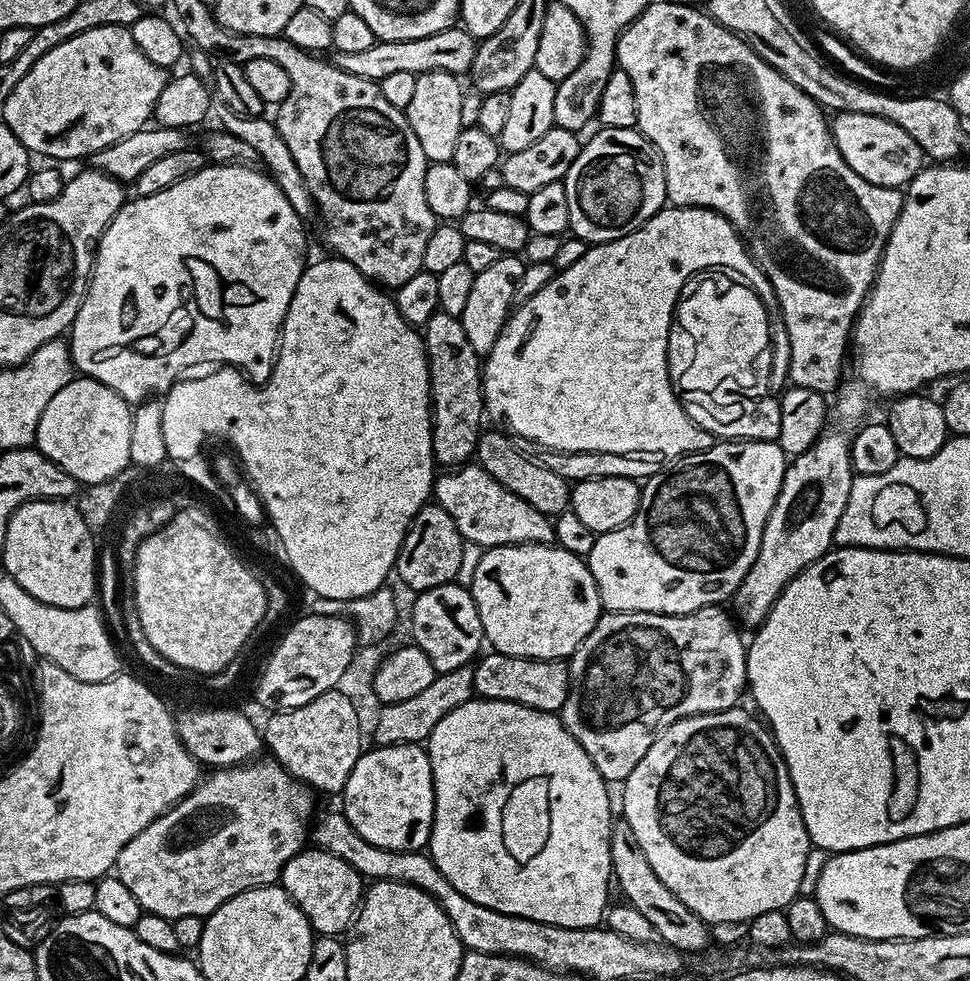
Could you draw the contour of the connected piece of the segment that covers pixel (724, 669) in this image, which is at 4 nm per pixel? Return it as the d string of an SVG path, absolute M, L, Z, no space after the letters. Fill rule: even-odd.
M708 604L704 608L681 616L667 616L661 612L604 612L594 626L594 630L590 630L590 634L586 634L586 638L578 646L578 650L574 650L574 654L567 661L568 673L570 674L570 690L558 715L564 721L566 730L570 730L570 734L580 743L582 750L586 750L590 762L594 762L594 766L600 771L605 781L613 782L612 780L617 780L617 782L623 782L627 780L630 770L634 770L634 766L638 766L638 762L642 762L646 750L650 750L650 746L656 741L660 732L666 730L674 722L678 722L687 716L730 710L741 703L740 695L743 692L745 695L748 682L748 650L746 640L740 637L741 629L738 627L737 621L729 613L728 617L723 612L724 610L719 604Z

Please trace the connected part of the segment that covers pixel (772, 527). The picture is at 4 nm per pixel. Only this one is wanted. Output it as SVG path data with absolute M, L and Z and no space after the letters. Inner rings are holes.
M828 430L820 435L801 456L795 457L787 465L785 476L782 478L781 492L778 494L774 508L765 522L765 529L762 530L758 554L754 558L746 578L738 586L734 597L734 605L736 604L735 619L745 629L747 629L746 627L749 630L759 628L761 622L770 614L774 602L780 597L784 587L801 570L809 568L815 560L822 558L833 547L838 518L842 518L842 514L846 510L846 498L852 496L854 473L850 458L851 445L852 437L847 431L844 433Z

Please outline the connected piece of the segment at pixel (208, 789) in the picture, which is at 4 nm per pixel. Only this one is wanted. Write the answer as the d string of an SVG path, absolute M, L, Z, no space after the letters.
M256 758L251 762L236 764L232 768L217 768L209 771L192 789L190 794L182 797L174 807L167 808L158 818L154 818L154 822L150 822L150 826L146 826L146 830L142 830L142 834L134 834L134 838L130 838L130 842L126 842L122 854L118 854L116 859L114 875L130 889L130 894L134 894L134 898L138 898L141 909L144 912L152 912L155 916L161 916L171 921L178 918L190 918L191 916L203 916L206 918L230 898L242 894L246 890L275 885L279 881L286 862L290 862L290 858L294 858L294 854L301 852L309 839L310 825L314 820L312 811L316 808L315 798L317 799L313 789L309 788L308 785L298 778L291 776L278 761L271 758Z

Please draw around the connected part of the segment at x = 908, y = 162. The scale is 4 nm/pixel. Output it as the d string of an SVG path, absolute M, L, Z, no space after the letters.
M837 112L831 117L830 131L842 158L846 158L846 166L850 166L858 178L866 178L866 182L874 186L903 189L925 167L926 157L918 142L914 142L902 126L886 118L878 118L874 114Z

